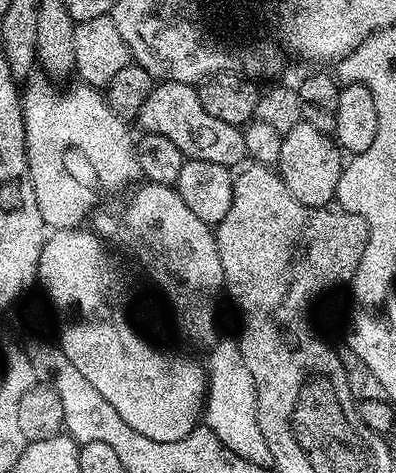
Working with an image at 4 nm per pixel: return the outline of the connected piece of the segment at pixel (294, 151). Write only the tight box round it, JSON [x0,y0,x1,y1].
[276,122,344,208]

